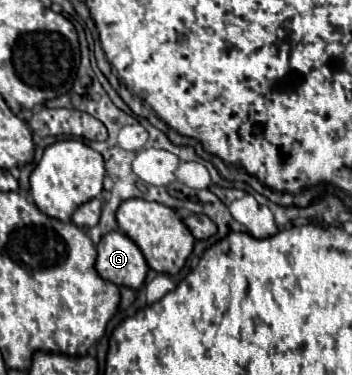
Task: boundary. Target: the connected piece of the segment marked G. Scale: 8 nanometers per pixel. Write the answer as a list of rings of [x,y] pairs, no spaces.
[[[120,230],[102,236],[98,242],[96,272],[118,286],[138,290],[144,286],[148,264],[140,248]]]

